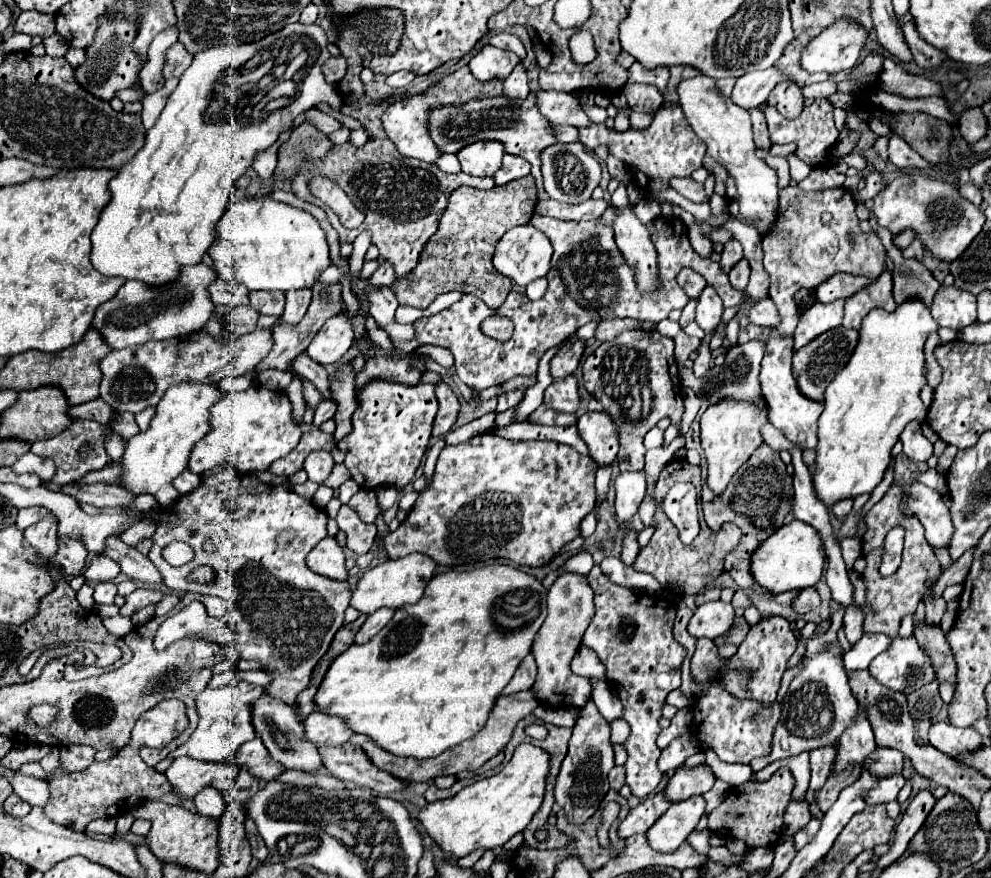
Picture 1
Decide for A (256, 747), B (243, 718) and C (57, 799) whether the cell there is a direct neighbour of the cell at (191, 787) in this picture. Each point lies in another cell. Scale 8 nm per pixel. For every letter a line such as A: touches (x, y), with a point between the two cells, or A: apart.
A: touches (235, 763)
B: touches (202, 760)
C: touches (169, 782)

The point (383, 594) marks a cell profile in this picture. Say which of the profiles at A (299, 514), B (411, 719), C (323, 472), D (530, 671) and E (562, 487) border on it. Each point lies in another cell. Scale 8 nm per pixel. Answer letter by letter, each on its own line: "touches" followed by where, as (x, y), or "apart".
A: touches (350, 598)
B: touches (420, 597)
C: apart
D: apart
E: touches (415, 552)

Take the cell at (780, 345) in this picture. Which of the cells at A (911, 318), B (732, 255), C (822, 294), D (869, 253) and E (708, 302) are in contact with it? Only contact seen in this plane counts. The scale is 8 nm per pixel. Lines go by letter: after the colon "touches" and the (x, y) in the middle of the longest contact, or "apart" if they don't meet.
A: touches (817, 425)
B: apart
C: apart
D: touches (782, 336)
E: apart

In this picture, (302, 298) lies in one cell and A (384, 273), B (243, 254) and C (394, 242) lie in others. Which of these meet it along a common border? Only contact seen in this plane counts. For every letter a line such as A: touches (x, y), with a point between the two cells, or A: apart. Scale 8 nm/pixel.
A: apart
B: touches (298, 288)
C: apart

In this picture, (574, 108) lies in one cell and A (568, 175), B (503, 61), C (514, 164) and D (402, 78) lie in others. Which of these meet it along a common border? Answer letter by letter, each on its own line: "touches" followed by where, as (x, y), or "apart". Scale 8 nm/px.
A: apart
B: apart
C: apart
D: apart

